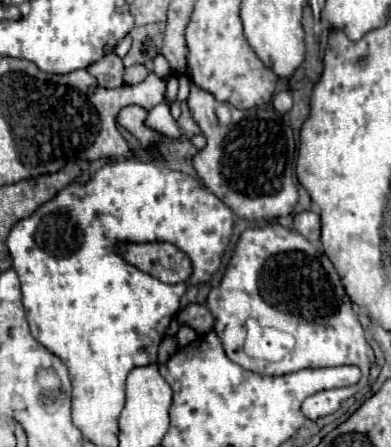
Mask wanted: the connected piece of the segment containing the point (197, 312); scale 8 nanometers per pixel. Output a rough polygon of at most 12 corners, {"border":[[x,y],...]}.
{"border":[[197,303],[177,313],[181,325],[201,335],[215,325],[211,311]]}

